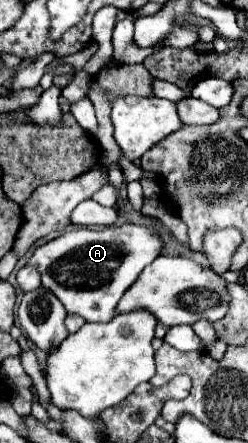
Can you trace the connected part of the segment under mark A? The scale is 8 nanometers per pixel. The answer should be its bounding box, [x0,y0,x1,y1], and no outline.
[28,224,162,322]

